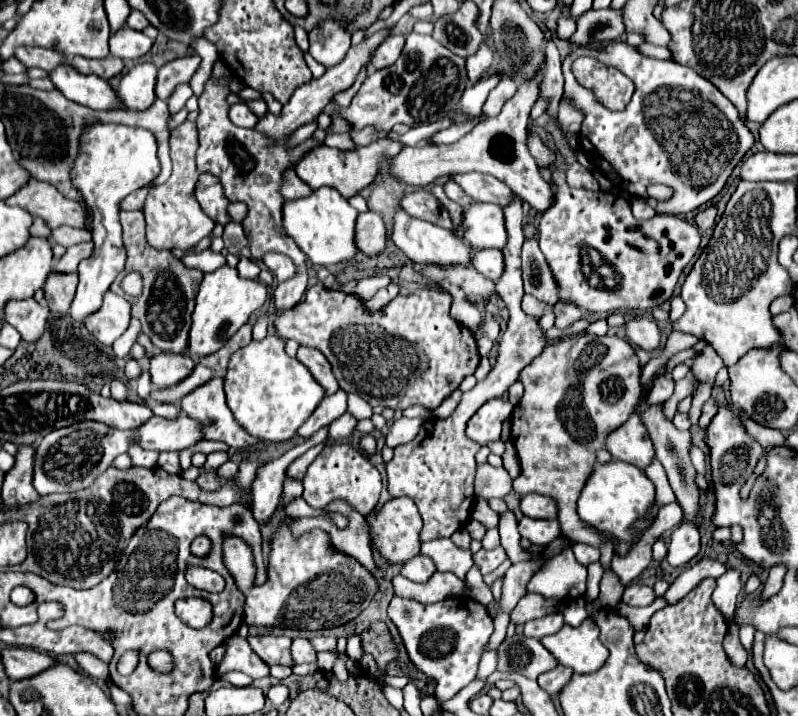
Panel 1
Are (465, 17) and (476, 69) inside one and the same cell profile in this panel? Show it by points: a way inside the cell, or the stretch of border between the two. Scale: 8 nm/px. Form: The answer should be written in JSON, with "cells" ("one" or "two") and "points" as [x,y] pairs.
{"cells":"two","points":[[465,59],[476,54],[477,49],[480,49],[482,44],[486,44],[487,47],[489,47],[489,49],[494,49]]}

